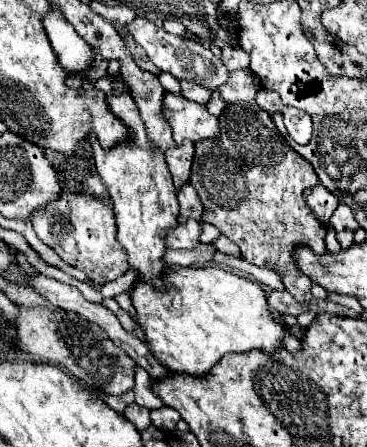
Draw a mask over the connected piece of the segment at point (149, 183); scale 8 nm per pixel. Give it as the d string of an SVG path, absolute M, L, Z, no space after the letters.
M123 85L119 93L111 93L107 97L107 105L125 123L129 129L129 139L113 145L111 149L103 149L95 139L95 133L89 133L89 143L93 147L97 173L101 175L103 185L109 191L113 201L115 221L117 221L117 239L129 253L129 265L139 271L139 281L149 281L157 289L161 289L161 273L165 269L161 257L167 251L165 233L177 225L177 189L169 177L169 169L165 165L165 155L159 151L153 141L147 137L145 123L141 121L135 99L129 93L129 87Z

